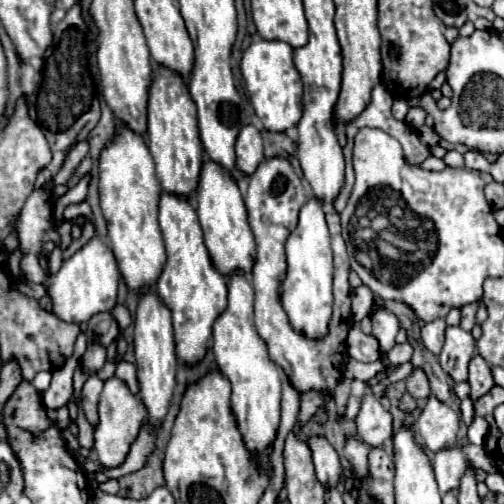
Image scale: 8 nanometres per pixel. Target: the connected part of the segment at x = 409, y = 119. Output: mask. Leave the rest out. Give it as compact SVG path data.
M410 108L410 112L408 112L408 116L406 116L406 124L408 126L412 126L412 128L422 128L424 126L424 118L426 118L426 112L422 110L422 108Z

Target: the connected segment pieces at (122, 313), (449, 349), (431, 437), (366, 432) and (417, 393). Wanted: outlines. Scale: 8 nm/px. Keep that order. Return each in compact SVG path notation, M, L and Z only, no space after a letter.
M116 304L116 306L112 308L112 316L114 316L114 320L120 324L122 330L130 324L130 312L128 312L128 308L122 306L122 304Z
M460 326L446 328L446 342L440 352L440 366L446 374L454 378L454 382L468 380L468 362L474 356L476 340L470 332L462 330Z
M436 396L428 398L428 404L424 406L416 430L422 438L422 442L432 450L444 450L456 446L456 434L458 434L458 414L444 402L440 402Z
M366 394L362 400L360 414L356 416L358 434L370 446L382 446L384 440L392 438L392 414L386 412L378 398Z
M414 370L406 378L406 390L418 400L426 400L430 396L430 382L428 382L426 374L422 370Z

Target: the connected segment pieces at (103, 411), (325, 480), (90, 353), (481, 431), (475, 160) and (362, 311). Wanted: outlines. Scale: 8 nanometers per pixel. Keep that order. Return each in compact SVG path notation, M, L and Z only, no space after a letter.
M108 378L104 382L104 390L100 394L100 404L98 404L98 412L100 412L100 424L96 426L94 430L94 438L96 438L96 454L98 454L98 460L104 464L104 466L120 466L132 446L132 442L138 438L138 432L140 432L140 426L146 418L146 410L144 410L144 404L140 402L138 396L130 394L128 386L118 380L118 378Z
M324 436L310 438L310 450L314 456L316 476L324 488L338 488L342 482L342 464L336 450Z
M100 344L88 346L88 350L86 350L84 356L82 356L82 366L88 368L90 372L102 370L104 362L106 362L106 348L102 348Z
M475 415L467 430L467 438L471 444L483 445L489 431L489 424L484 418Z
M468 150L468 152L464 154L464 160L466 160L466 168L468 168L468 170L488 172L490 166L492 166L492 164L490 164L480 152L476 152L476 150Z
M362 284L352 292L352 318L354 318L354 322L360 322L364 316L370 314L372 302L374 302L374 294L372 294L372 290L368 290L368 286Z

